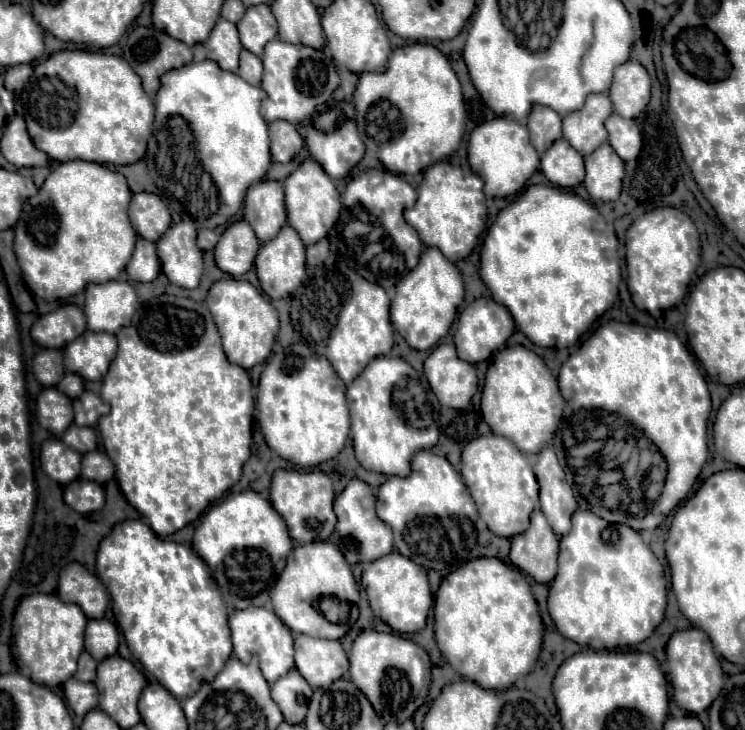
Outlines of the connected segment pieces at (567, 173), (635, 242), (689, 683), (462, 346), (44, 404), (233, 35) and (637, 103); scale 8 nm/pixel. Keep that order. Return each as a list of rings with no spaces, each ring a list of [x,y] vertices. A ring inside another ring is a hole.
[[[558,139],[542,155],[540,169],[546,179],[558,187],[576,187],[584,181],[584,163],[582,155],[568,145],[568,141]]]
[[[660,207],[626,231],[628,291],[638,309],[658,319],[685,297],[700,261],[700,239],[694,221],[680,209]]]
[[[696,627],[672,633],[666,645],[666,673],[674,689],[676,705],[690,713],[706,711],[720,695],[720,689],[724,685],[724,671],[720,667],[720,659],[716,657],[708,635]]]
[[[476,299],[474,303],[470,303],[458,317],[458,327],[454,333],[454,343],[458,349],[458,357],[462,361],[468,363],[480,363],[492,357],[494,351],[498,351],[500,347],[504,347],[504,343],[508,341],[508,337],[514,333],[514,321],[508,313],[506,307],[498,305],[494,299]]]
[[[56,387],[42,389],[38,393],[36,409],[38,423],[56,437],[60,437],[72,423],[72,401],[70,397],[64,397],[64,393],[60,393]]]
[[[218,19],[208,41],[204,43],[204,49],[206,49],[206,57],[210,61],[216,61],[222,69],[238,71],[238,55],[242,45],[234,23]]]
[[[626,61],[616,67],[610,97],[614,111],[622,117],[638,117],[650,101],[650,75],[638,61]]]

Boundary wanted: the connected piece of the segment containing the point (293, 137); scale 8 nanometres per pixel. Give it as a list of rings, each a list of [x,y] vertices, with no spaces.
[[[274,121],[268,125],[268,133],[270,133],[270,153],[274,161],[280,163],[288,163],[304,145],[300,133],[296,131],[296,127],[290,121]]]

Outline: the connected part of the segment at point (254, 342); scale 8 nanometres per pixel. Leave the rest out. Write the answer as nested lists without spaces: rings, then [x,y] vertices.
[[[234,277],[220,279],[210,287],[206,305],[216,321],[216,327],[222,335],[224,351],[232,363],[250,369],[270,355],[278,333],[278,311],[252,283]]]

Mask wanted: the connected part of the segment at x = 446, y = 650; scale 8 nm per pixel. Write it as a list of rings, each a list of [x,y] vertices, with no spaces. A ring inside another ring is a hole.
[[[496,557],[472,559],[442,579],[434,601],[434,623],[434,637],[442,657],[456,673],[476,681],[484,689],[506,689],[512,687],[510,683],[516,677],[528,675],[542,645],[542,619],[530,593],[530,585],[518,569],[508,567]]]

